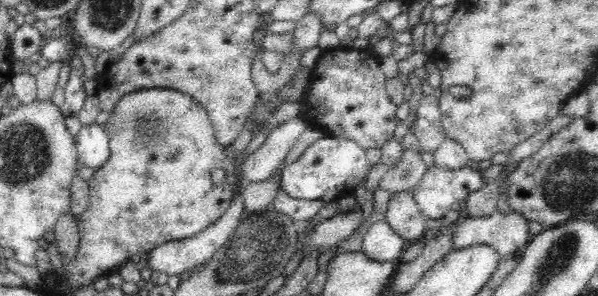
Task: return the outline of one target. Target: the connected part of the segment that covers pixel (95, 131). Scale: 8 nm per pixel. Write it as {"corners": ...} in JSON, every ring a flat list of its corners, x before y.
{"corners":[[97,123,91,126,82,126,74,137,78,152,78,164,89,166,93,170,103,166,109,158,109,139,104,128]]}

